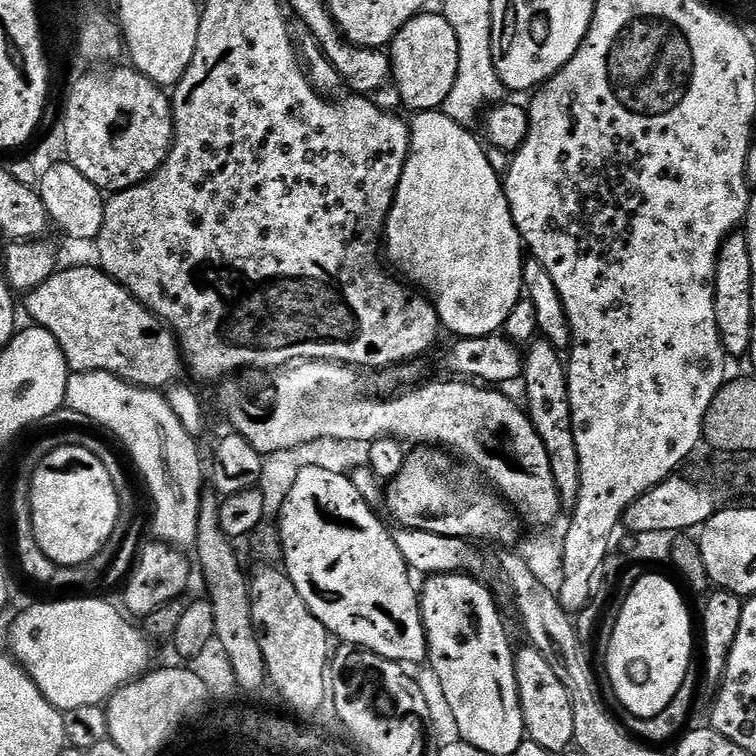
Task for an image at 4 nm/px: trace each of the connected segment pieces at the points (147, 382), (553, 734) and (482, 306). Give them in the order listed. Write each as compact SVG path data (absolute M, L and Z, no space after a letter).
M99 267L68 268L65 272L64 269L57 270L50 278L46 278L46 282L42 282L42 286L23 297L22 308L28 311L32 319L29 321L35 327L45 328L54 334L72 372L109 372L127 384L153 390L167 389L168 385L181 379L182 357L180 345L176 343L176 333Z
M524 646L515 653L516 681L518 682L518 698L524 719L524 731L527 739L538 742L538 746L546 746L553 754L560 754L574 744L574 710L570 706L570 694L566 694L566 686L558 679L558 674L542 658L537 648Z
M443 110L417 112L411 118L406 166L384 224L382 248L387 263L401 277L409 276L404 278L432 301L441 325L447 331L449 328L453 337L499 333L525 291L522 270L526 259L524 241L512 220L501 173L490 166L485 145L480 145L465 125L454 122Z

